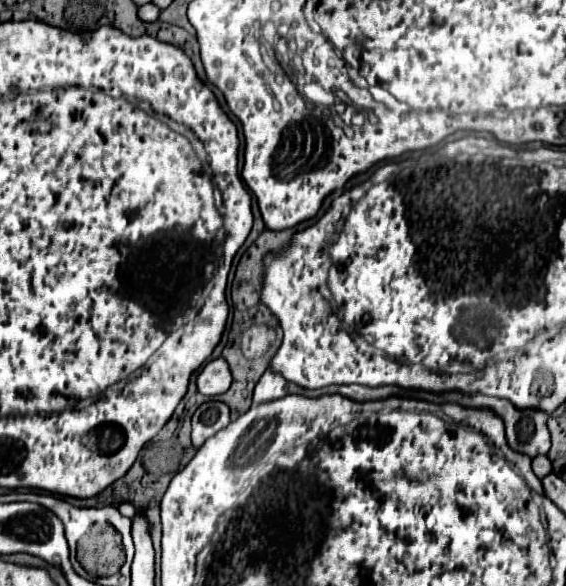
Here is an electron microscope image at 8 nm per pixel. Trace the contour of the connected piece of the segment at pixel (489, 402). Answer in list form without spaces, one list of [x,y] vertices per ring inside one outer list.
[[[450,392],[448,394],[448,400],[452,402],[458,402],[466,408],[490,408],[494,410],[498,416],[502,416],[504,424],[506,424],[506,438],[508,438],[508,444],[510,448],[514,448],[516,452],[522,452],[530,458],[538,456],[538,454],[546,454],[550,450],[550,432],[548,432],[548,426],[546,426],[546,420],[548,420],[548,412],[546,410],[540,410],[540,408],[516,408],[514,404],[510,404],[508,400],[502,400],[502,398],[494,398],[494,396],[484,396],[480,392],[476,394],[468,394],[468,392]]]

